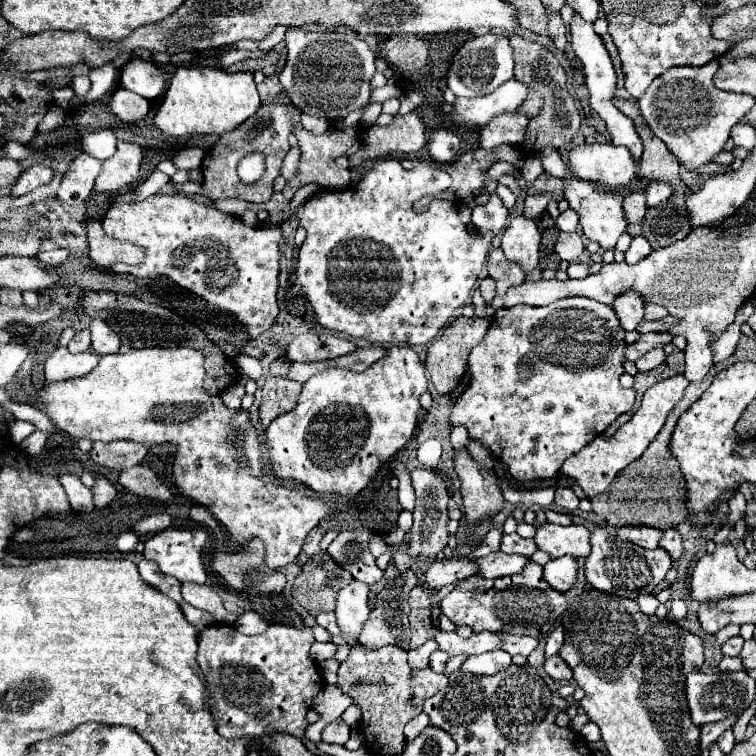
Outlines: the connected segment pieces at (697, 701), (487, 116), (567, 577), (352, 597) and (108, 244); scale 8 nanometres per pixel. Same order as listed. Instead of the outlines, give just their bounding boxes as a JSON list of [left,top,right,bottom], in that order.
[[685,670,755,726],[449,78,527,126],[543,556,577,592],[337,580,369,636],[85,216,145,268]]

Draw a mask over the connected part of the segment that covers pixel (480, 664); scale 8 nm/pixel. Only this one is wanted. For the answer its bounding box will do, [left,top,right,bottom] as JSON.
[461,650,511,676]

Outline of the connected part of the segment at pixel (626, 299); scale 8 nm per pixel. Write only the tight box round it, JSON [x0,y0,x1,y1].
[611,292,643,330]

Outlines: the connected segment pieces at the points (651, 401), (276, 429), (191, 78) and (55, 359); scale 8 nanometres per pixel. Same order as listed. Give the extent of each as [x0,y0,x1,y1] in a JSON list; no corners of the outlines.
[[561,374,689,498],[267,346,427,496],[155,68,261,136],[45,346,99,384]]

